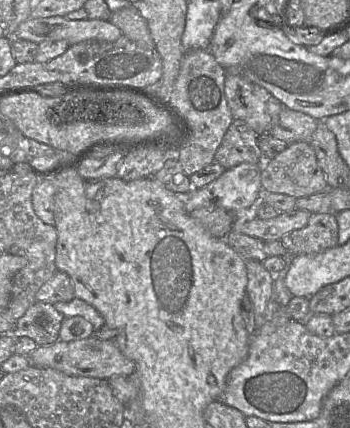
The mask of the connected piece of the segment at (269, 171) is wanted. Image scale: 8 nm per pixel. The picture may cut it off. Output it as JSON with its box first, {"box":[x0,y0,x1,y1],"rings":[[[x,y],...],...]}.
{"box":[261,142,329,198],"rings":[[[307,142],[288,144],[286,149],[261,165],[262,190],[301,198],[329,188],[326,177],[318,164],[314,149]]]}

